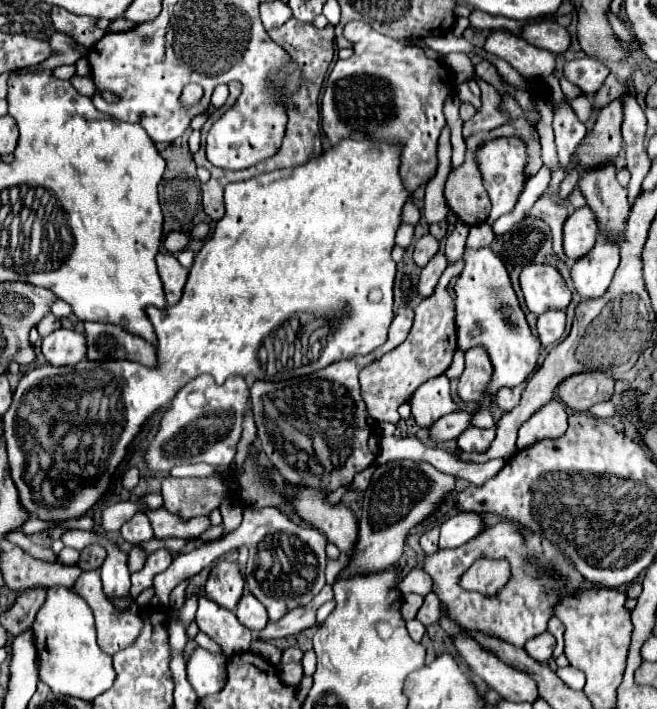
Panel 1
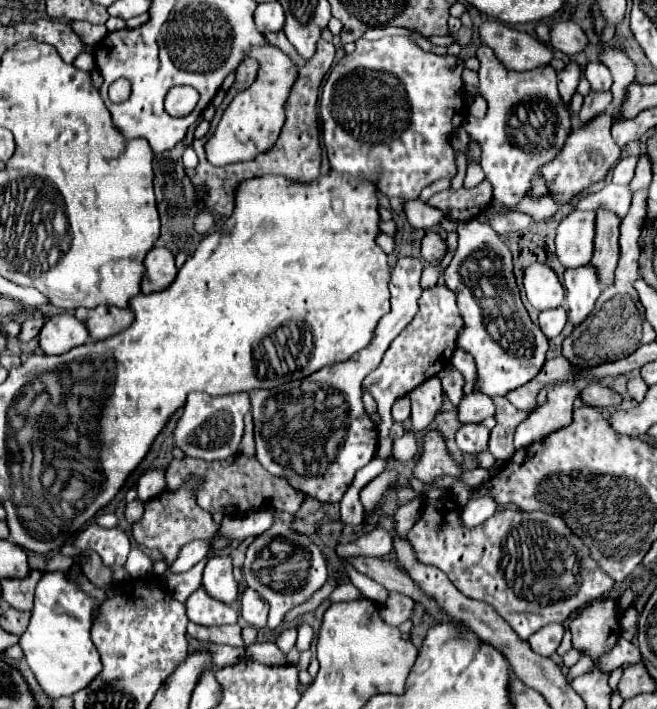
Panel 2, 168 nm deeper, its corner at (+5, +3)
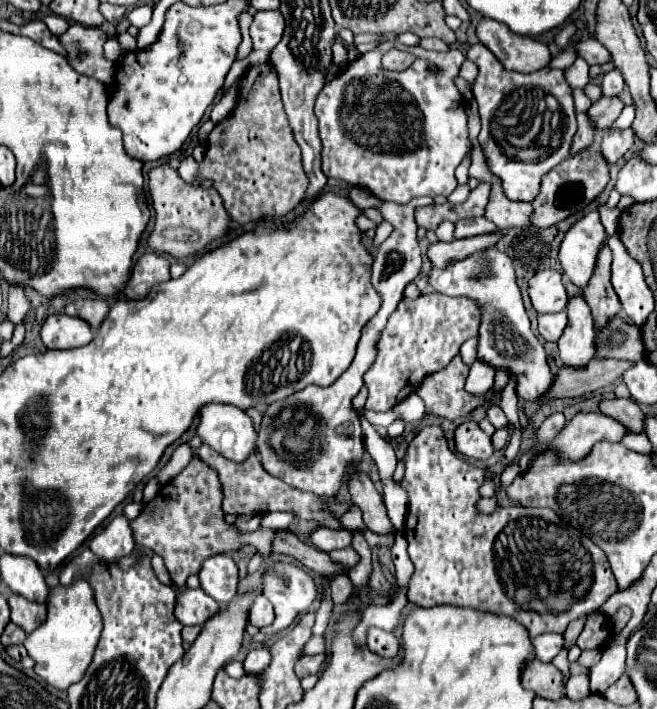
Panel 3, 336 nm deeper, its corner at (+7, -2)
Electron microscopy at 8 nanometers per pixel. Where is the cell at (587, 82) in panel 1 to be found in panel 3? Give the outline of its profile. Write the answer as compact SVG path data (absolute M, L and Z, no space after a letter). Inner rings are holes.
M610 70L608 74L604 74L604 80L602 80L602 90L604 90L604 96L618 96L624 88L624 78L622 78L622 72L620 70Z

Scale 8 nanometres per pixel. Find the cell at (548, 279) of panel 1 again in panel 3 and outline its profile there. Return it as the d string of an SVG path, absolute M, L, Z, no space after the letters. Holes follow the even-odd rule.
M556 270L538 272L528 286L532 306L538 314L560 312L568 304L568 294L562 284L562 274Z

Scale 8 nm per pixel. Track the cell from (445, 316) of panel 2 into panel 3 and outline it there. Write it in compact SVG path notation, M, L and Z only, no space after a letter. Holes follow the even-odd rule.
M430 292L416 300L402 298L396 312L388 318L384 334L378 340L378 354L372 368L364 374L368 388L368 400L364 410L386 412L400 400L416 392L424 376L438 372L450 364L458 354L464 340L478 336L480 306L472 298L450 298L438 292Z

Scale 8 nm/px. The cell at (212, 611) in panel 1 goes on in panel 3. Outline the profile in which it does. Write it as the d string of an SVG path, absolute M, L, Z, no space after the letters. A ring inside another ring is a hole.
M188 588L176 596L174 616L184 626L196 626L196 624L202 626L216 612L218 612L218 604L206 592L202 592L202 588L196 588L196 590Z

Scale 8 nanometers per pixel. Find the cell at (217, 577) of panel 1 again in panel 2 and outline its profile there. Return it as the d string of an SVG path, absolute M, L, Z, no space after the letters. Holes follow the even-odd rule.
M214 555L208 559L202 587L208 595L214 595L214 599L222 599L222 603L232 603L238 597L238 583L232 575L232 559L228 555Z

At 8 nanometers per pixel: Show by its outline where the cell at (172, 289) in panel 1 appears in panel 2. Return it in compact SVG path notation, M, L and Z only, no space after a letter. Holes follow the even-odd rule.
M154 247L148 251L146 259L146 275L142 279L142 293L156 293L170 287L178 269L174 265L174 255L164 247Z

